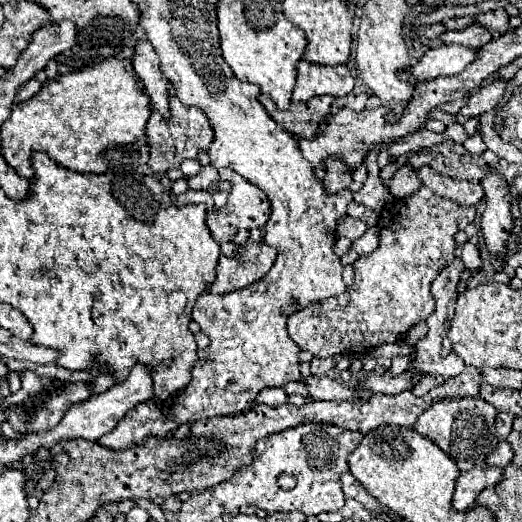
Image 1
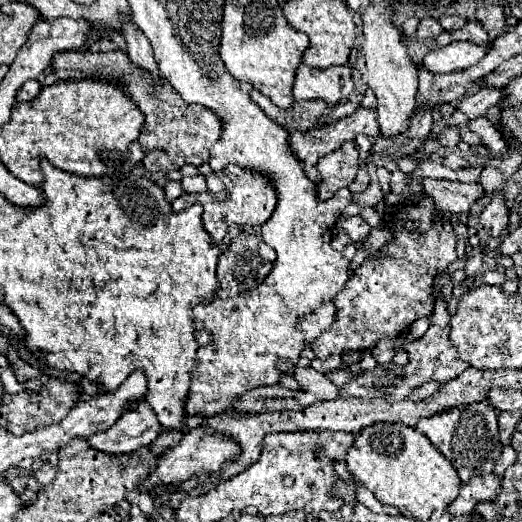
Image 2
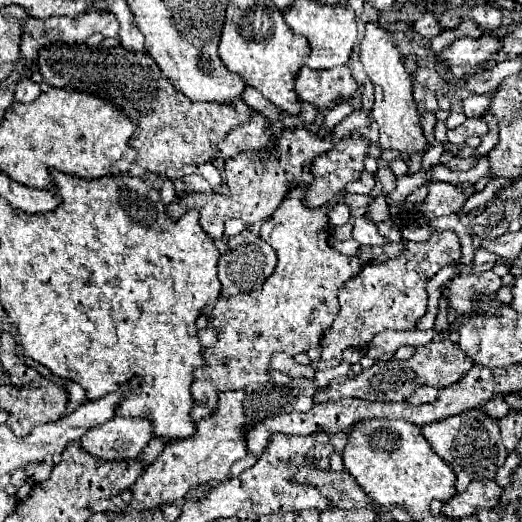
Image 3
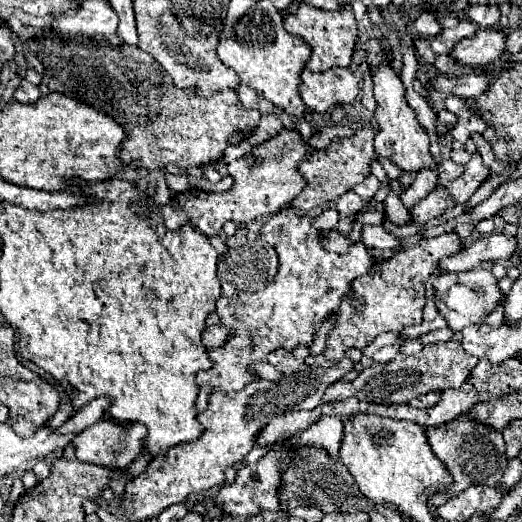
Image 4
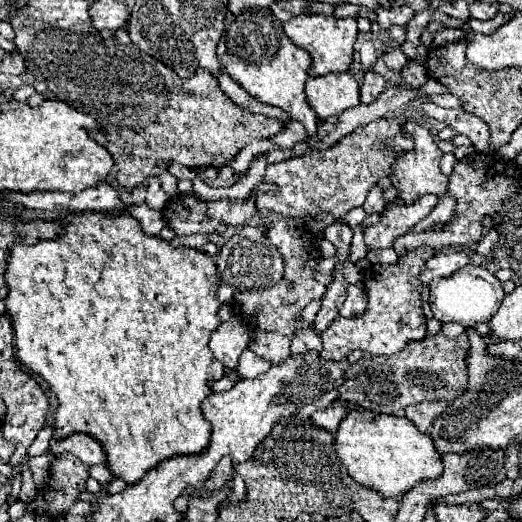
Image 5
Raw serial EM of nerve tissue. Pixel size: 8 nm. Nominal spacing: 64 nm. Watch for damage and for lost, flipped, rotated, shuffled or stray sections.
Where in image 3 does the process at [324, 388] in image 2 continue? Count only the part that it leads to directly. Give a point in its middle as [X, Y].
[281, 362]

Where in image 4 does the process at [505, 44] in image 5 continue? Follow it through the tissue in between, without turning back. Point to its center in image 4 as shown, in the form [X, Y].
[487, 45]

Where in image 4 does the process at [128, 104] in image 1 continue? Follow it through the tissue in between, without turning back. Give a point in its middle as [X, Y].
[49, 144]

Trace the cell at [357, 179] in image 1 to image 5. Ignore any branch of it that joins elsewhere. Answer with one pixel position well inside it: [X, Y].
[375, 203]

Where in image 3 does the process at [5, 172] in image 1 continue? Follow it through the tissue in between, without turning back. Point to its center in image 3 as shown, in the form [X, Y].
[30, 201]

